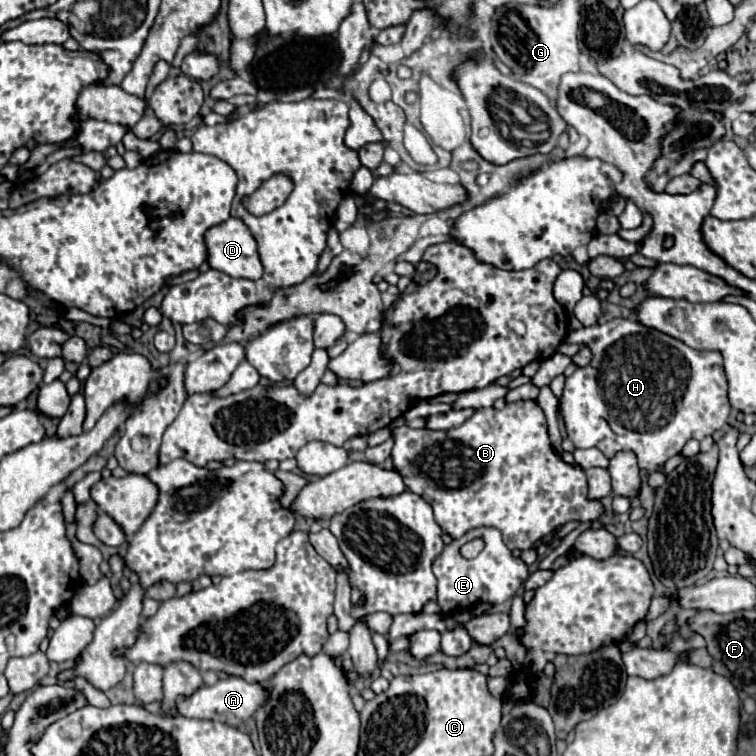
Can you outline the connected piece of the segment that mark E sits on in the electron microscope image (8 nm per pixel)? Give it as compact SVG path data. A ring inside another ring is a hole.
M475 528L467 532L467 536L453 540L445 546L443 554L433 562L433 574L437 576L437 602L443 608L443 612L453 612L459 608L473 608L481 602L489 604L501 604L509 598L513 598L521 584L527 580L529 570L527 564L521 558L515 558L511 550L503 544L503 538L499 536L499 530L495 528ZM475 538L481 538L485 542L481 554L473 560L467 560L459 554L459 548Z

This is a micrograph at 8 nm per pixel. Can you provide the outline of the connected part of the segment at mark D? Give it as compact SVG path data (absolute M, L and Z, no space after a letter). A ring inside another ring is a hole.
M229 218L217 226L211 226L205 232L205 246L207 246L207 262L213 270L221 270L233 278L247 278L259 280L263 276L263 266L257 254L257 242L249 228L239 218Z

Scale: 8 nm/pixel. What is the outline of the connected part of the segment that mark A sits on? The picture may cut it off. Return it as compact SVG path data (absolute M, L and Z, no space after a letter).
M229 676L213 686L197 688L191 696L177 696L175 710L179 716L197 718L197 720L217 720L229 726L239 726L255 714L255 708L263 704L263 700L267 700L267 692L263 692L261 684L247 684L243 678Z

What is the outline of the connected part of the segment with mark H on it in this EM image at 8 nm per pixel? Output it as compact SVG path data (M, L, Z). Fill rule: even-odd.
M615 318L615 320L609 320L605 324L595 324L595 326L589 326L589 328L581 328L581 330L575 330L567 336L567 342L573 342L573 344L583 344L591 350L593 358L591 362L585 366L585 368L577 368L573 372L573 376L569 376L565 380L565 390L563 390L563 398L561 398L561 414L565 418L565 426L567 426L567 436L571 438L571 442L575 444L575 448L599 448L607 458L615 456L615 452L619 450L631 450L637 454L637 460L639 460L639 468L641 470L647 470L647 472L653 472L657 470L659 466L663 466L671 456L675 456L677 452L681 452L681 448L685 446L687 440L691 438L697 438L697 440L703 440L705 436L711 436L713 432L717 432L719 428L723 428L723 424L727 422L729 418L729 412L731 412L731 406L729 406L729 398L727 398L727 378L725 378L725 370L723 370L723 358L719 352L701 352L701 350L693 350L689 348L685 342L669 336L669 334L663 334L655 328L647 328L643 324L639 324L637 320L625 320L625 318ZM665 396L667 396L667 402L671 396L683 396L683 398L675 398L673 400L673 412L669 412L669 420L665 422Z

